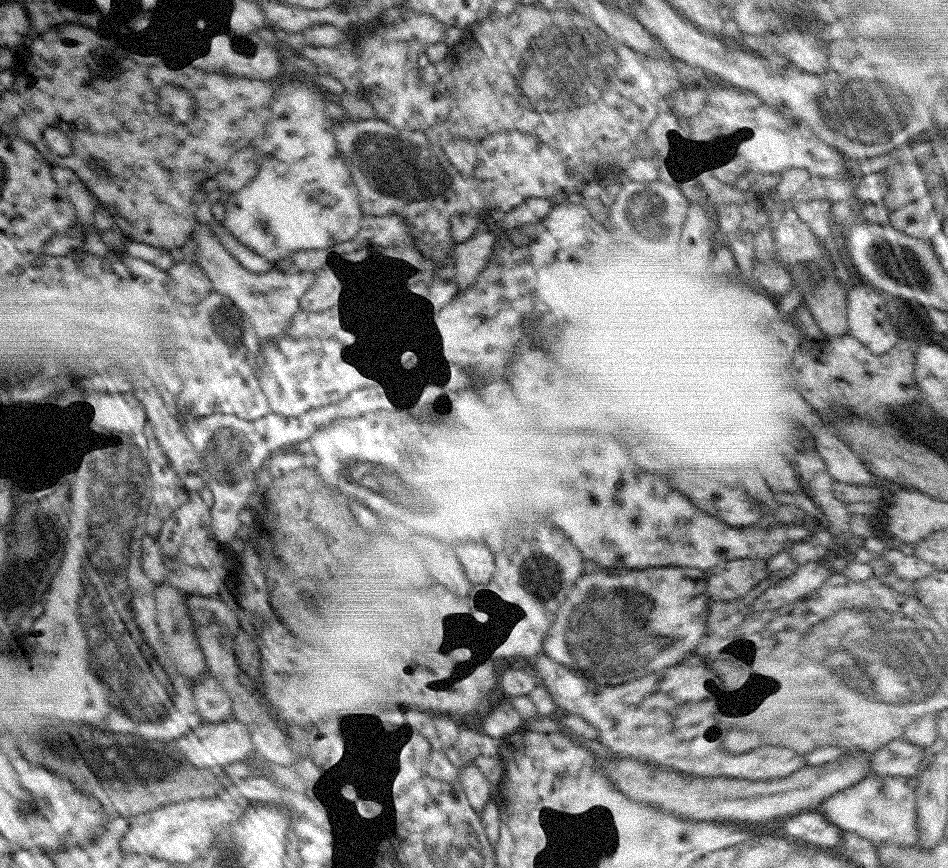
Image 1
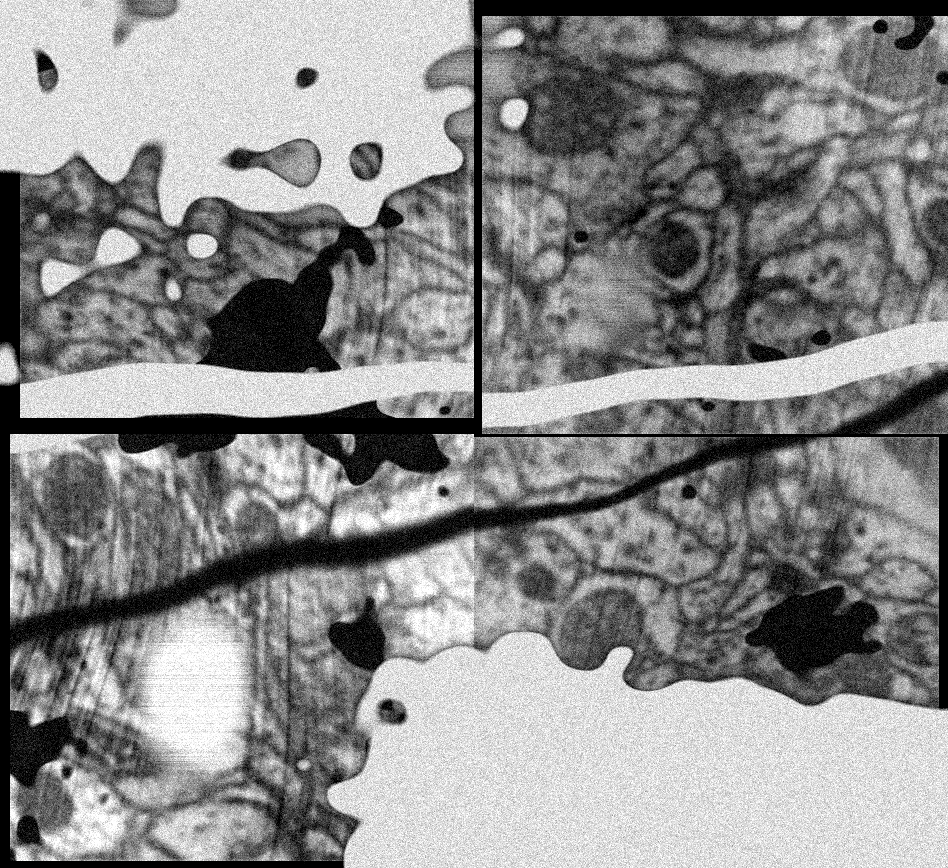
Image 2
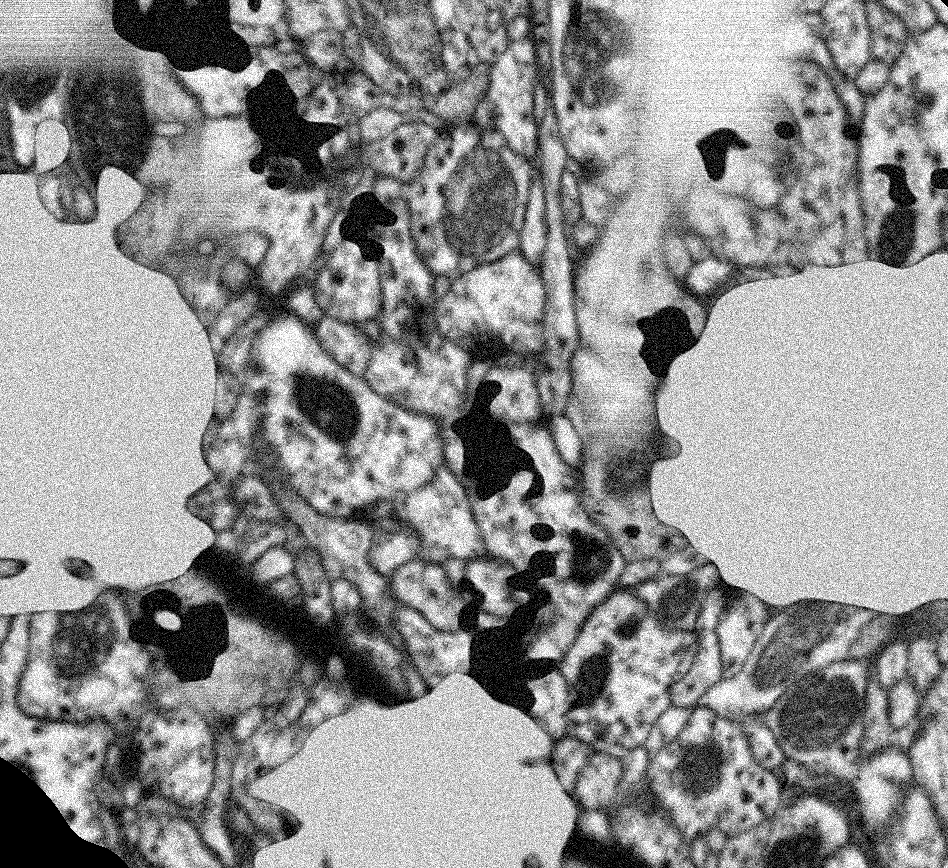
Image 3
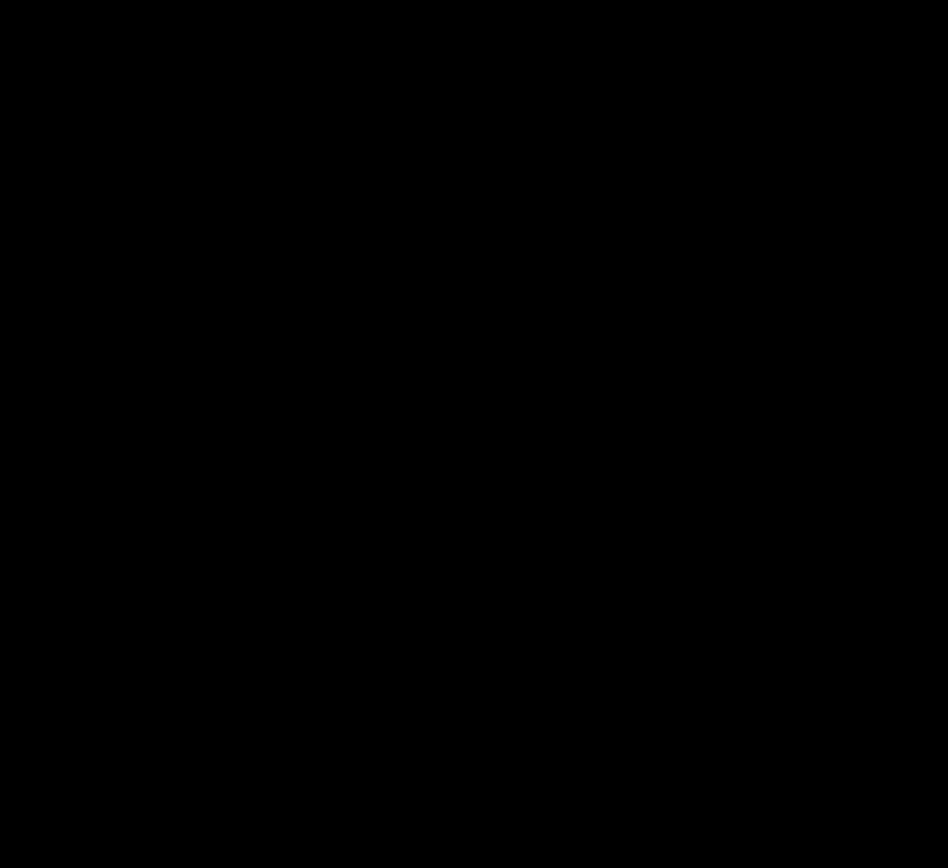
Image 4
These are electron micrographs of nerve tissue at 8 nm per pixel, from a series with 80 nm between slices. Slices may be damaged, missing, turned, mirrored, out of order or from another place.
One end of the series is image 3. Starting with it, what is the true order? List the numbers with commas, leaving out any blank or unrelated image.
3, 2, 1

